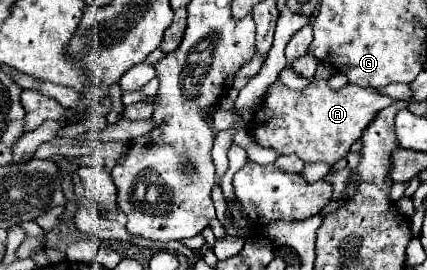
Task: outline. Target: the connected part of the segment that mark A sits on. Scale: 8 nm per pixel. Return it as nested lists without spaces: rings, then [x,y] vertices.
[[[313,78],[309,86],[305,86],[303,90],[291,90],[281,82],[271,84],[271,88],[267,90],[261,108],[255,112],[253,120],[249,122],[247,130],[249,134],[255,138],[255,142],[259,146],[265,148],[273,148],[277,152],[277,156],[283,154],[297,154],[303,162],[325,162],[329,166],[333,166],[335,162],[339,162],[341,158],[347,156],[351,144],[355,140],[361,138],[363,128],[375,118],[375,114],[383,108],[387,108],[389,104],[393,104],[395,100],[391,100],[389,96],[381,96],[377,90],[373,88],[361,88],[361,86],[353,86],[347,84],[341,90],[333,90],[329,86],[329,80],[323,78]]]

